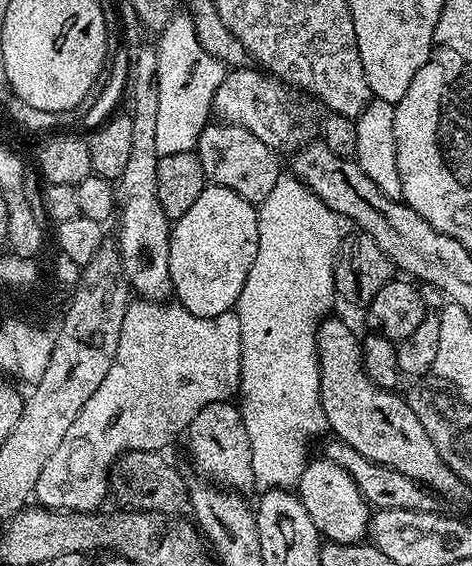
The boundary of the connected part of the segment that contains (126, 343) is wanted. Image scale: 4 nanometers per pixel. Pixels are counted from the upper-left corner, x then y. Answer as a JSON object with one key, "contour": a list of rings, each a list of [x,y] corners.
{"contour":[[[144,300],[130,301],[119,332],[119,348],[111,372],[95,388],[95,396],[83,404],[79,416],[63,436],[59,448],[39,476],[36,501],[47,510],[93,512],[107,496],[107,475],[122,454],[132,450],[164,451],[176,434],[184,435],[191,420],[212,402],[228,402],[238,393],[241,381],[241,329],[235,312],[197,318],[180,304],[160,304]]]}

